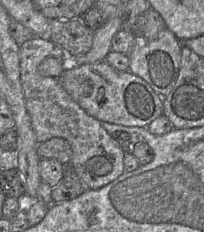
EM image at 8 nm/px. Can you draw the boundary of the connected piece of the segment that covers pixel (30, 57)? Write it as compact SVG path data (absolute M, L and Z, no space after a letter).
M34 37L31 40L28 40L24 44L20 45L19 50L19 56L20 56L20 76L21 76L21 84L23 87L24 97L25 97L25 103L26 103L26 109L30 115L31 122L32 122L32 128L35 134L35 139L38 144L44 143L52 138L62 138L65 139L71 146L72 149L72 157L70 160L69 165L73 168L77 176L81 179L81 181L86 185L87 189L99 189L108 183L114 181L116 178L118 178L123 172L124 172L124 155L125 153L123 150L116 144L116 142L112 139L111 135L101 126L101 122L99 122L97 119L91 117L88 115L71 97L70 95L64 90L64 88L61 86L59 80L54 77L44 77L39 74L38 72L38 66L39 64L45 60L48 57L57 57L64 59L67 63L67 68L69 65L74 64L73 60L70 60L70 58L67 56L67 54L64 52L62 48L60 48L58 45L56 45L53 41L51 41L49 38L39 38Z

